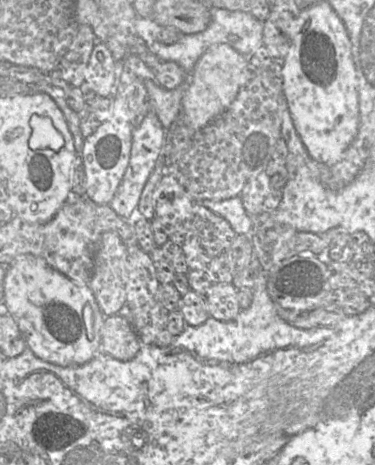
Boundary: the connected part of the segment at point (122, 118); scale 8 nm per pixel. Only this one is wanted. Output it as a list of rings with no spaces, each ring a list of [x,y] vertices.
[[[128,83],[118,85],[117,93],[111,100],[111,116],[101,122],[92,134],[85,137],[83,150],[81,153],[84,172],[85,172],[85,196],[98,205],[109,205],[113,199],[130,160],[132,146],[132,126],[127,107]]]

